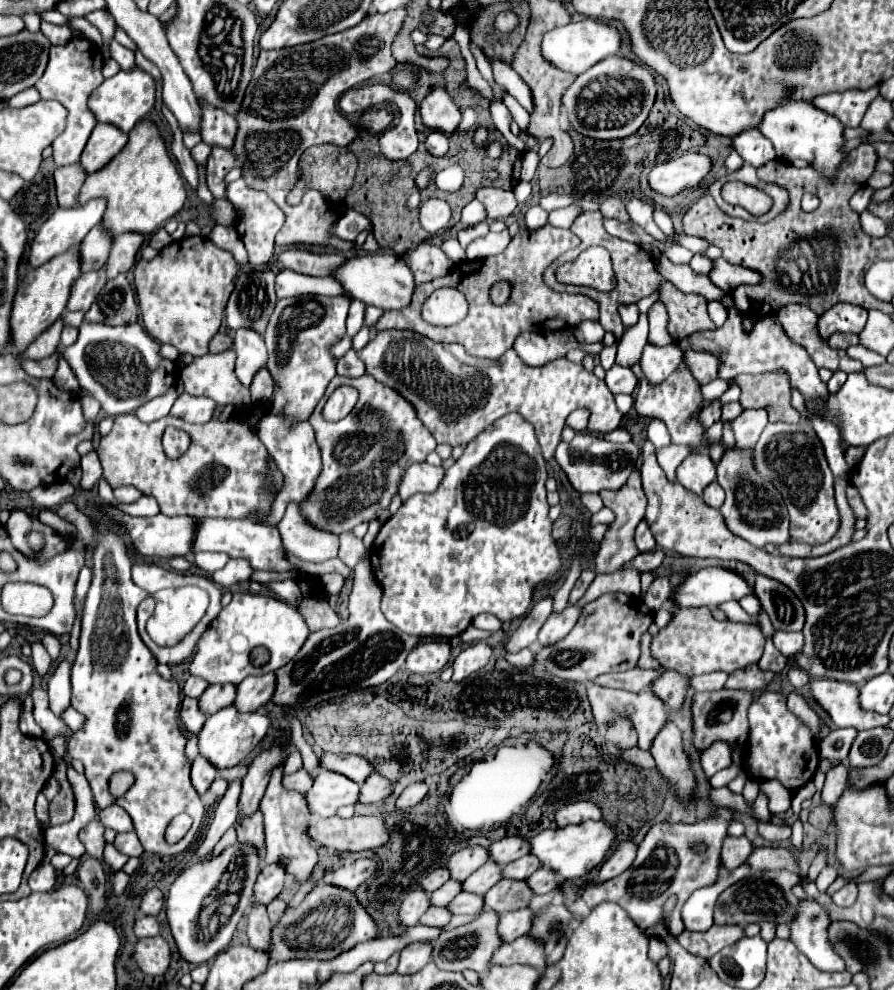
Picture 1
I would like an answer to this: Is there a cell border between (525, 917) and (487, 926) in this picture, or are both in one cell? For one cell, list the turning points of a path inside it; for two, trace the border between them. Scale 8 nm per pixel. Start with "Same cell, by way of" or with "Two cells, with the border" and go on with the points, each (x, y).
Two cells, with the border (500, 915), (500, 921), (498, 921), (498, 931), (504, 943)

